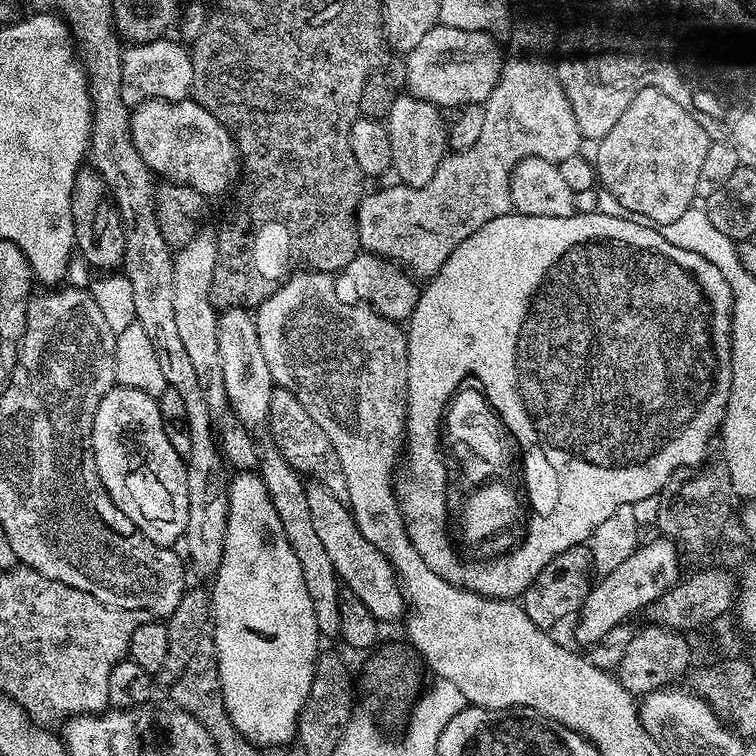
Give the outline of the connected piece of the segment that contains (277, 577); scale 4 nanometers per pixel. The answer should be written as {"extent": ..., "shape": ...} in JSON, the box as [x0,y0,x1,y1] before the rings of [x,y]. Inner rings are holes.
{"extent":[210,470,322,750],"shape":[[[240,470],[235,475],[228,485],[228,521],[222,562],[210,584],[210,624],[213,629],[216,627],[216,661],[226,714],[230,714],[230,722],[234,722],[238,734],[267,750],[293,743],[296,719],[310,694],[310,682],[314,682],[322,637],[306,582],[302,582],[302,566],[298,566],[298,557],[290,550],[286,530],[282,530],[282,522],[278,522],[278,510],[274,510],[274,502],[270,502],[263,478],[252,470]]]}

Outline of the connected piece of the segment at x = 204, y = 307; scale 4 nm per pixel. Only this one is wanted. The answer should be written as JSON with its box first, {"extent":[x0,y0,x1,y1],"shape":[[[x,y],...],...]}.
{"extent":[173,230,229,414],"shape":[[[207,230],[196,233],[186,247],[173,255],[174,276],[174,319],[178,335],[186,346],[186,354],[198,374],[200,389],[213,414],[229,407],[226,386],[222,382],[222,358],[218,358],[218,311],[210,300],[210,286],[213,279],[216,256],[216,236]]]}

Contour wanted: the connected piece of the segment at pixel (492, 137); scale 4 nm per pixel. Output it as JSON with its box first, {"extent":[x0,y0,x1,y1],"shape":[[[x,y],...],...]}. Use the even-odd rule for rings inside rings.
{"extent":[355,56,581,278],"shape":[[[516,56],[513,60],[512,57],[505,59],[502,74],[498,78],[498,82],[494,86],[490,98],[484,104],[482,134],[478,137],[478,142],[474,142],[474,146],[470,146],[470,150],[466,150],[465,152],[452,152],[451,154],[445,155],[444,161],[438,166],[438,170],[434,174],[434,178],[430,178],[430,182],[426,182],[426,186],[411,188],[409,184],[399,183],[381,187],[379,189],[381,192],[369,191],[361,199],[360,207],[357,208],[355,215],[356,228],[360,232],[360,247],[365,253],[379,256],[389,262],[395,262],[399,267],[411,273],[413,277],[419,278],[419,276],[424,276],[423,278],[431,278],[444,265],[446,258],[450,258],[450,254],[454,254],[454,250],[458,250],[458,246],[462,246],[462,242],[466,242],[466,238],[470,238],[470,234],[474,234],[474,230],[482,230],[482,226],[486,226],[486,222],[490,222],[499,216],[509,215],[513,211],[511,202],[511,176],[512,171],[514,171],[516,164],[520,160],[527,158],[527,156],[537,156],[538,158],[555,162],[565,160],[579,153],[581,139],[578,122],[574,122],[574,110],[570,110],[570,102],[562,90],[560,80],[556,77],[555,63],[551,59],[549,61],[539,60],[536,56]]]}

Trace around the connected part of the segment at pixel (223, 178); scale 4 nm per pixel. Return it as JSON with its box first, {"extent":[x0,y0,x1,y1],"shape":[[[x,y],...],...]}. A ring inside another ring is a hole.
{"extent":[131,100,238,198],"shape":[[[147,100],[131,113],[134,146],[150,172],[173,184],[188,184],[205,198],[220,196],[238,176],[238,153],[232,135],[195,100]]]}

